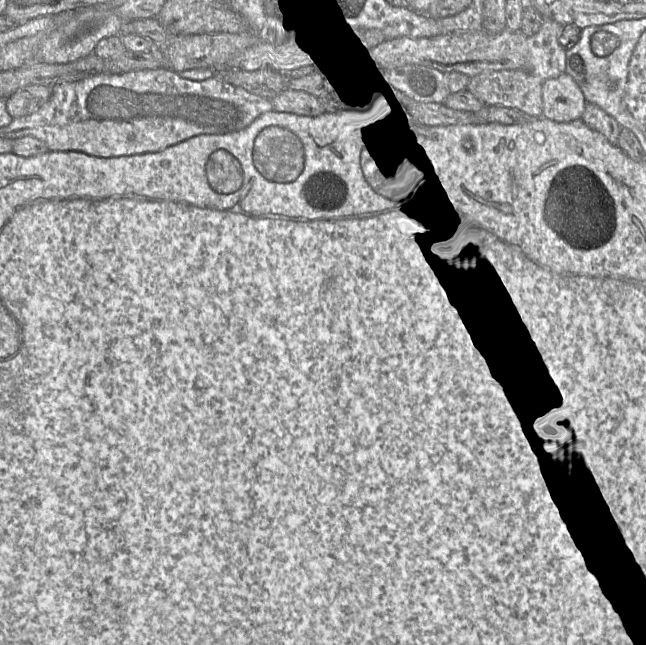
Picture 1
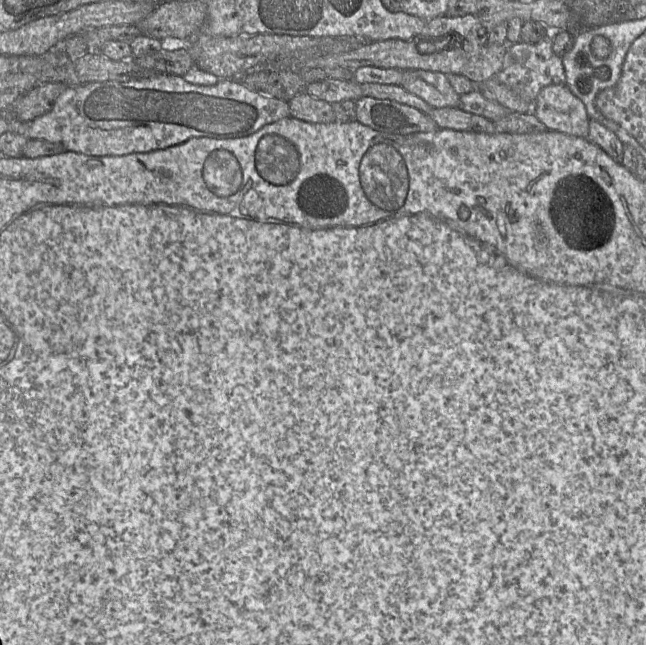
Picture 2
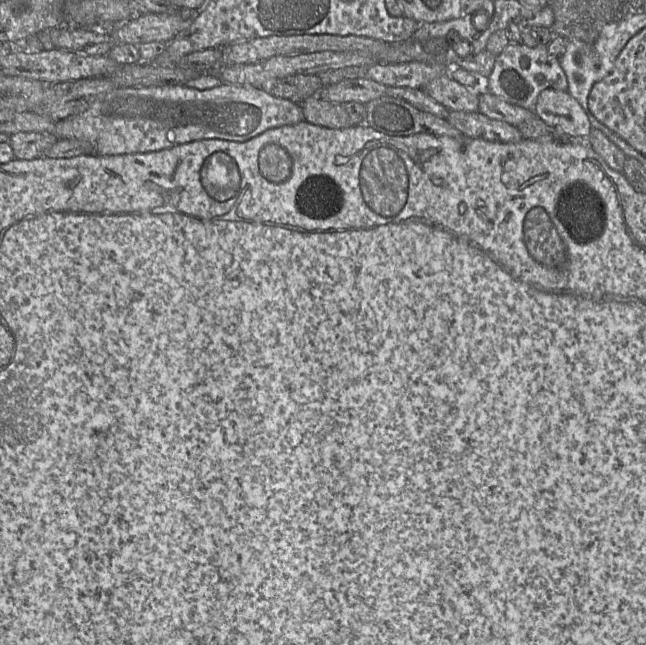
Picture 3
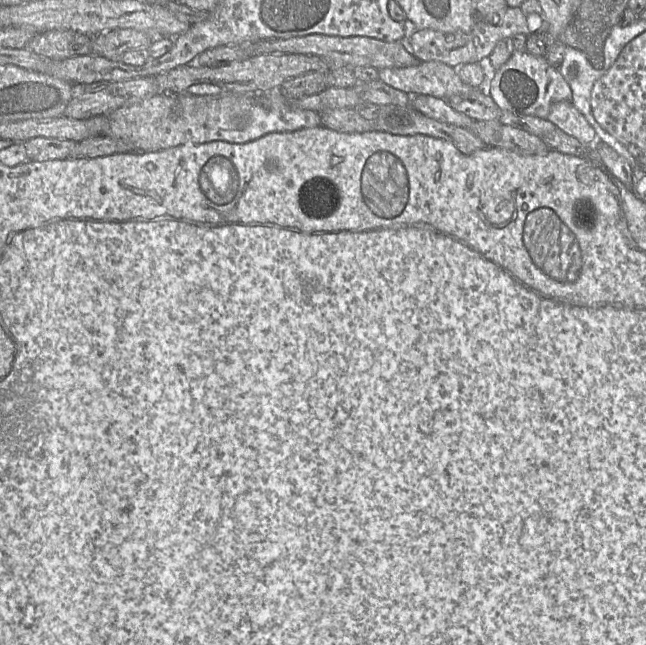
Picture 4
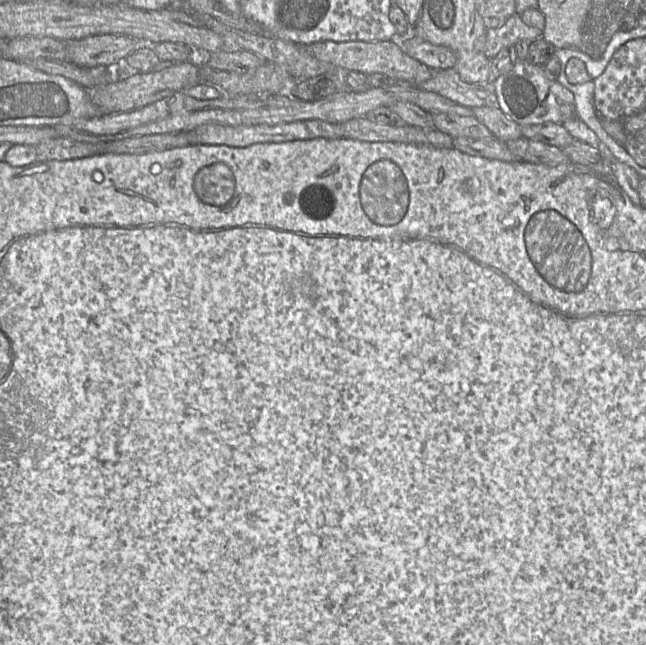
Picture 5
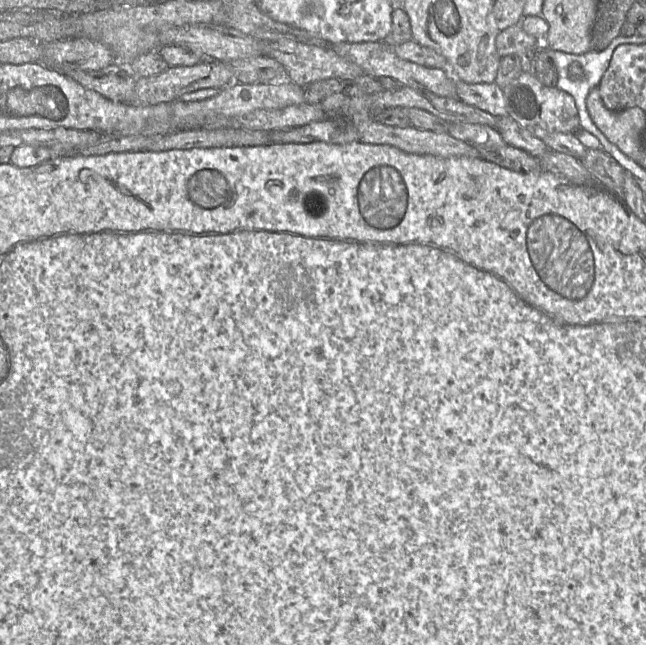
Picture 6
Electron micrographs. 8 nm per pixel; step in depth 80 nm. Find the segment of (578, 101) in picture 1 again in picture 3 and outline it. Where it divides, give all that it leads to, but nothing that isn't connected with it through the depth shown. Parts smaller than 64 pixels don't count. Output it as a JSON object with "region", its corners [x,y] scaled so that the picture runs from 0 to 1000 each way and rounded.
{"region":[[[841,140],[833,147],[825,174],[847,194],[889,214],[907,216],[916,202],[901,164],[878,141]]]}

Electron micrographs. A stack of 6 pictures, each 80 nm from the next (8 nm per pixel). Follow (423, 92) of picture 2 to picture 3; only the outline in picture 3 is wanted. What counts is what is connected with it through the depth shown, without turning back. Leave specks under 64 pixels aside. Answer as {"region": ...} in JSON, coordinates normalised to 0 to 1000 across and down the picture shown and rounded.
{"region":[[[686,115],[661,127],[653,138],[697,172],[740,174],[743,146],[735,130],[718,133]]]}

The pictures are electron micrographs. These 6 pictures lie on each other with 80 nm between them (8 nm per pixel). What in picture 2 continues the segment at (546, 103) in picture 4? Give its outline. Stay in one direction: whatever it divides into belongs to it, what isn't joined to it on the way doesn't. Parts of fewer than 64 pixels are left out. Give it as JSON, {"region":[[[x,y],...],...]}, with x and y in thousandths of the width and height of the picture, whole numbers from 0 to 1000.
{"region":[[[854,48],[828,68],[813,67],[807,62],[786,68],[780,104],[765,119],[817,160],[828,158],[841,135],[854,130],[876,130],[870,90],[861,85],[854,76]]]}

